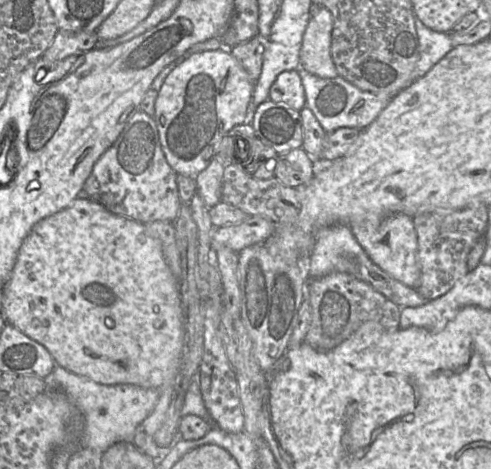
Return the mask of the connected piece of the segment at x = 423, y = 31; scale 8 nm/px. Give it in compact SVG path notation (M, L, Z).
M415 15L419 39L419 60L414 70L414 81L424 76L450 50L453 49L449 32L437 32L424 25Z

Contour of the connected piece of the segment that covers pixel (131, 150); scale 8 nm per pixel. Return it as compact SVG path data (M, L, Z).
M141 110L133 113L116 141L95 163L82 191L112 213L141 223L176 220L182 206L177 173L165 158L153 117Z

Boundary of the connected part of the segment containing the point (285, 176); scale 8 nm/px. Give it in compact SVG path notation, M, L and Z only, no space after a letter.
M302 147L279 154L275 177L287 187L300 188L313 177L315 161Z

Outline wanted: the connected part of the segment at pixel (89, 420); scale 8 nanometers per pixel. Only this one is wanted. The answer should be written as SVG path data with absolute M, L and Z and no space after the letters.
M55 361L52 372L44 380L47 388L62 390L82 413L84 426L80 447L103 453L116 442L133 442L136 427L152 412L159 398L159 389L130 384L100 384L66 370Z

